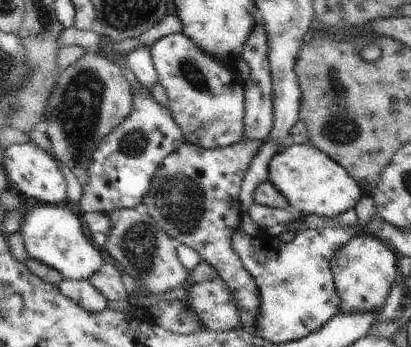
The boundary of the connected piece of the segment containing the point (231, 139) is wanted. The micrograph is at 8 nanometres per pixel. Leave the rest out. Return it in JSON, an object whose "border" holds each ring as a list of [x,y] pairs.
{"border":[[[182,32],[162,37],[151,45],[151,60],[158,81],[166,89],[169,110],[182,130],[186,143],[215,150],[243,139],[245,89],[234,64],[226,65],[206,55]]]}

